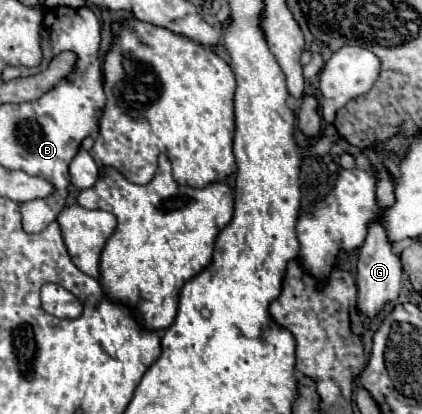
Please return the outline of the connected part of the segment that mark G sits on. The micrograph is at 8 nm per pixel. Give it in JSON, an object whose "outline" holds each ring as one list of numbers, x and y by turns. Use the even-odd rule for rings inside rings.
{"outline":[[372,224,366,236,364,246,358,252,358,276,356,276,356,284,358,284,358,312,364,318,374,318,378,316,384,306,392,300,398,298,400,294,400,278,402,278,402,264,400,258,394,254,394,246,390,244,386,230,382,224]]}

